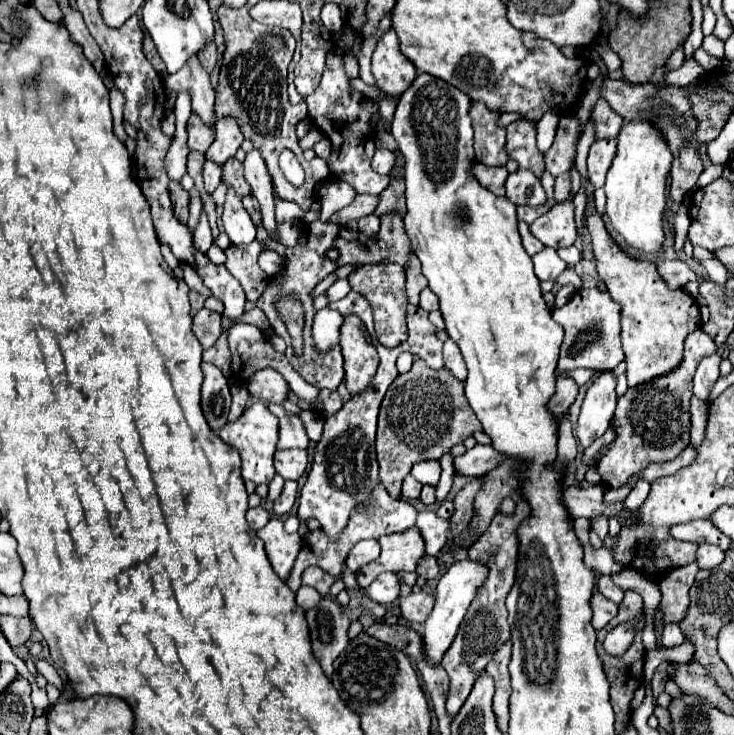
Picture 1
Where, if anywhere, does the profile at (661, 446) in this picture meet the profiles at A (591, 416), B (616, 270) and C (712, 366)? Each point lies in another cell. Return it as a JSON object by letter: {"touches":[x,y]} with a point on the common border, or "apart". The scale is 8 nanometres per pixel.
{"A":{"touches":[614,413]},"B":{"touches":[672,368]},"C":{"touches":[695,371]}}

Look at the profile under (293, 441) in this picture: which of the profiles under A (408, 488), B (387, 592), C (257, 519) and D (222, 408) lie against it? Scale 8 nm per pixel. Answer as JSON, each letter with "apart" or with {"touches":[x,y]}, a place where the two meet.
{"A":"apart","B":"apart","C":"apart","D":"apart"}

